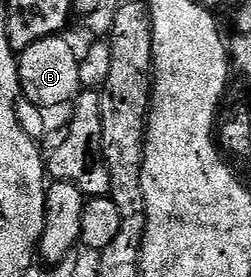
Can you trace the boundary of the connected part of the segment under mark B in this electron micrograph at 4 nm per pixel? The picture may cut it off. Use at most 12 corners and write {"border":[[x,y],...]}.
{"border":[[66,35],[18,53],[24,101],[62,133],[81,95],[80,57]]}

